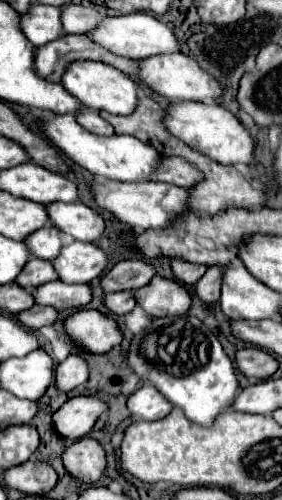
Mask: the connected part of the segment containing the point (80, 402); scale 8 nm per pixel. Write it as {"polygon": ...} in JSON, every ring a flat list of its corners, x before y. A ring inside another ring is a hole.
{"polygon":[[72,397,52,415,52,425,60,437,76,441,90,433,104,411,106,403,98,397]]}

